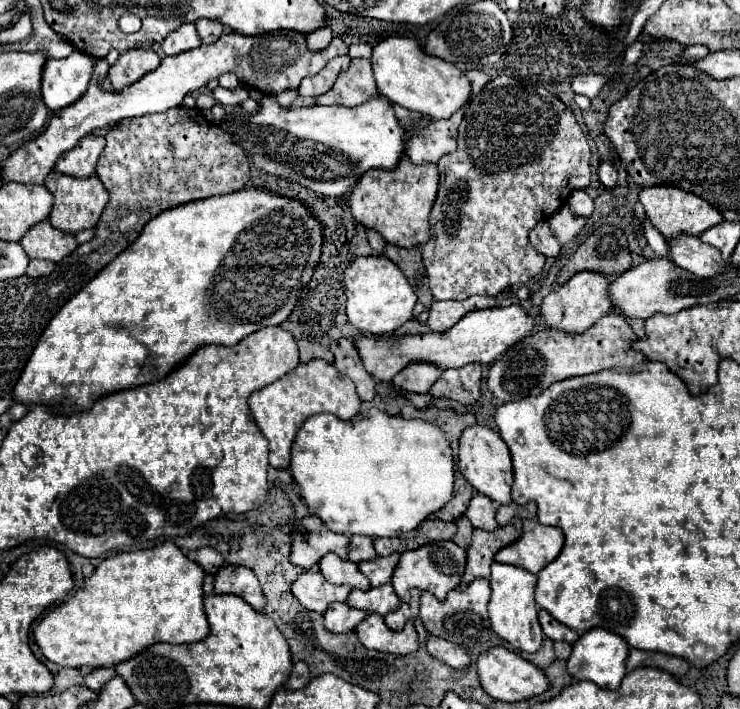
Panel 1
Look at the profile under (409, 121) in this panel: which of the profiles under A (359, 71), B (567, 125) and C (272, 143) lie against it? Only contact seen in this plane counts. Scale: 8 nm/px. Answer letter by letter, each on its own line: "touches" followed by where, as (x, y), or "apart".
A: apart
B: touches (457, 139)
C: touches (402, 126)

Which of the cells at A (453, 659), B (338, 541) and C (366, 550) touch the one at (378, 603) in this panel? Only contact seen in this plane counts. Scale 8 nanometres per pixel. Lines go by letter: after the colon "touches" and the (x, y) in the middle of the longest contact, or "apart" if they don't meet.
A: apart
B: apart
C: apart

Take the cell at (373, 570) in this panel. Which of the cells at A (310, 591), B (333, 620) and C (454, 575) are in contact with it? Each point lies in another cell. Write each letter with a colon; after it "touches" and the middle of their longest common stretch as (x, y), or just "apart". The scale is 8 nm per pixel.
A: apart
B: apart
C: touches (395, 568)

